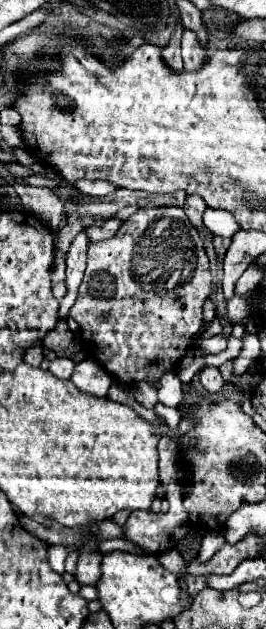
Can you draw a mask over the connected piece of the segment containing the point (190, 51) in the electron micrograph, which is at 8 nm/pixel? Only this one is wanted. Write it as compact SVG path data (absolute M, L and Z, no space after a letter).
M184 29L182 33L182 57L184 69L198 69L198 65L202 65L202 61L206 59L206 51L192 29Z

